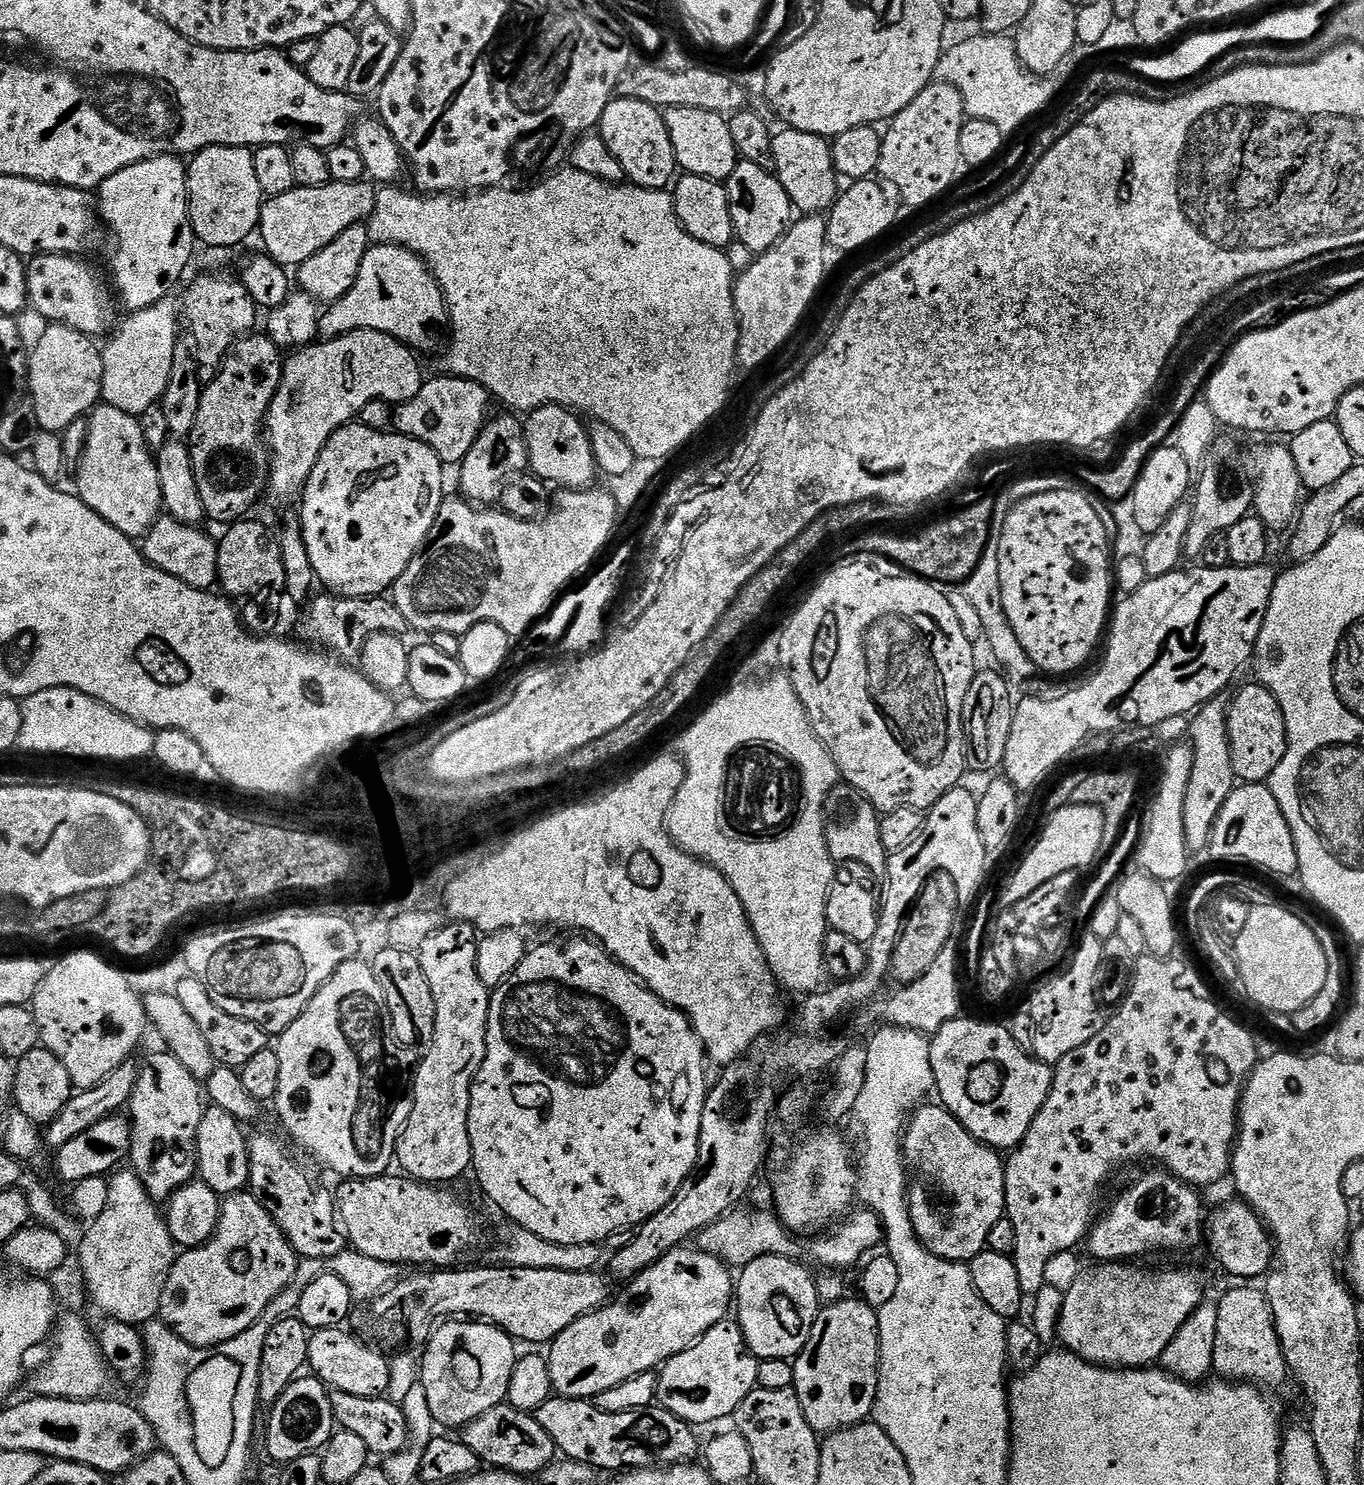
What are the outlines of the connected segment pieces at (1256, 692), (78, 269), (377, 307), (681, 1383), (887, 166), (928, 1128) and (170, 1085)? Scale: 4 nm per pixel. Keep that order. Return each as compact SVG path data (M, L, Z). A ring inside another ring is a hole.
M1251 682L1228 704L1228 741L1230 758L1237 781L1245 784L1263 784L1272 777L1278 762L1288 749L1286 722L1282 706L1270 689L1259 682Z
M72 254L31 257L26 264L28 303L31 311L36 311L44 322L65 324L93 338L107 337L118 320L113 289L105 277L103 280L86 261L80 259L84 258Z
M398 244L369 247L354 286L340 300L331 301L320 318L319 335L324 340L358 330L374 330L392 336L417 354L445 347L449 331L448 307L442 290L428 265L409 248Z
M725 1318L713 1326L699 1342L682 1350L682 1354L670 1358L662 1365L662 1371L656 1377L655 1403L693 1426L712 1424L715 1420L726 1419L727 1416L728 1419L735 1417L740 1403L758 1387L759 1365L760 1360L752 1355L748 1347L745 1347L743 1330L740 1329L740 1325L735 1319Z
M939 82L925 86L906 110L892 117L887 125L888 133L885 131L882 136L878 172L885 185L896 189L897 197L905 205L924 208L955 182L962 169L958 142L962 139L965 119L962 94L958 94L954 86Z
M921 1106L912 1113L905 1129L902 1151L910 1173L908 1209L914 1222L916 1236L930 1254L943 1260L970 1262L988 1247L990 1230L999 1220L1005 1219L1006 1182L1005 1161L997 1149L974 1137L955 1120L943 1106Z
M160 1050L154 1053L144 1065L139 1065L132 1097L126 1105L127 1111L132 1111L132 1116L130 1115L132 1125L130 1168L153 1200L167 1202L177 1190L186 1186L197 1175L196 1131L204 1116L205 1107L206 1100L202 1095L201 1081L192 1077L186 1067L176 1061L169 1051Z

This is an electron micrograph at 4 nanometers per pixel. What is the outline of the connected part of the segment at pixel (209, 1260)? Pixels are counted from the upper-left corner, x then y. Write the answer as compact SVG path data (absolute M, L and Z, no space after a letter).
M251 1191L235 1192L233 1196L223 1197L218 1226L210 1239L202 1246L189 1248L177 1255L162 1290L159 1319L164 1320L172 1336L182 1338L196 1348L213 1348L230 1342L238 1338L238 1334L250 1330L268 1304L292 1283L297 1263L296 1252L262 1202L258 1202Z

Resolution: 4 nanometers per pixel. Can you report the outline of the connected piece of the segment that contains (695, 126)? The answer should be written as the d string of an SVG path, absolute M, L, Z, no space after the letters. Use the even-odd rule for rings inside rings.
M666 108L663 109L663 114L670 142L674 142L676 163L681 173L721 182L727 180L730 174L734 174L738 155L725 117L710 114L710 110L689 108Z

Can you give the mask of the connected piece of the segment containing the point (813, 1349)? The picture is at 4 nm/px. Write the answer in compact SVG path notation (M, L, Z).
M845 1298L836 1305L821 1307L813 1329L810 1330L809 1340L805 1344L805 1348L800 1352L794 1360L792 1369L794 1370L794 1382L792 1387L796 1389L798 1394L798 1402L802 1402L802 1414L806 1414L806 1422L810 1422L810 1426L818 1434L831 1434L840 1432L844 1428L853 1428L856 1424L865 1423L873 1415L876 1406L876 1395L878 1394L878 1378L880 1377L880 1327L878 1326L877 1309L870 1307L863 1298Z

